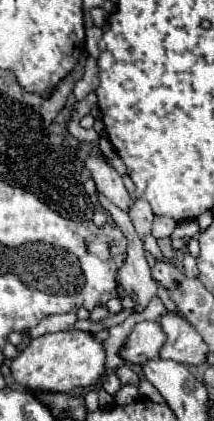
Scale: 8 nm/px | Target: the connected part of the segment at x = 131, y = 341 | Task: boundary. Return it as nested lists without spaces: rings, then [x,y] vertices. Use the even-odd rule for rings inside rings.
[[[140,322],[132,328],[122,350],[122,358],[130,364],[142,364],[150,358],[156,358],[164,342],[166,334],[160,322]]]

